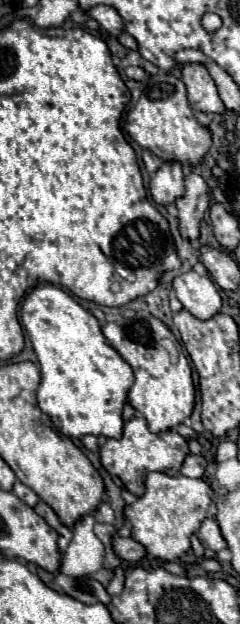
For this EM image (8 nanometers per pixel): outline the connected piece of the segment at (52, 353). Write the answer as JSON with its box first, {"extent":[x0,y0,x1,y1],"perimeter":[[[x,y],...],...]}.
{"extent":[20,284,132,439],"perimeter":[[[51,284],[34,287],[23,299],[20,306],[20,320],[32,341],[36,357],[40,357],[40,387],[38,387],[38,407],[52,419],[56,429],[70,439],[96,435],[96,437],[122,437],[122,407],[126,403],[128,389],[132,385],[132,367],[118,355],[118,351],[108,345],[102,335],[98,319],[70,299],[60,287]]]}

